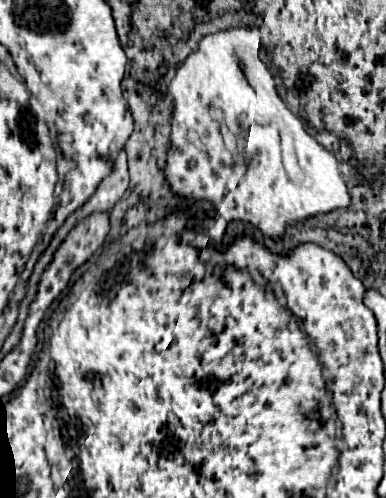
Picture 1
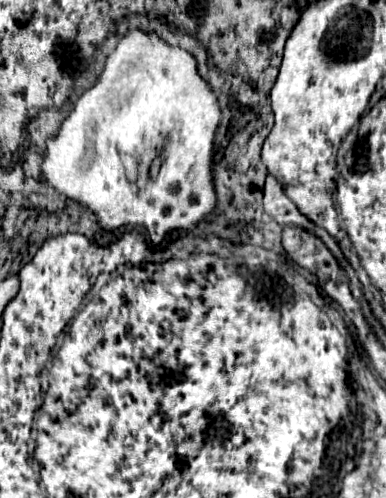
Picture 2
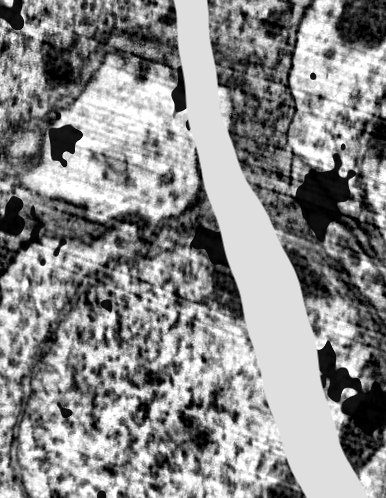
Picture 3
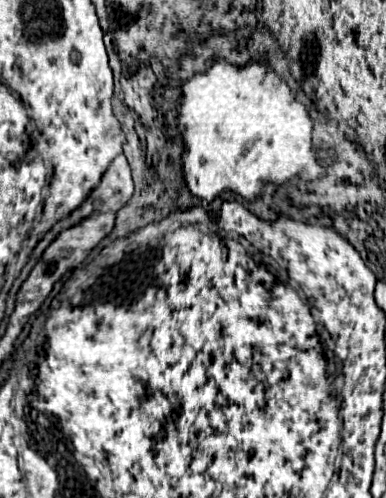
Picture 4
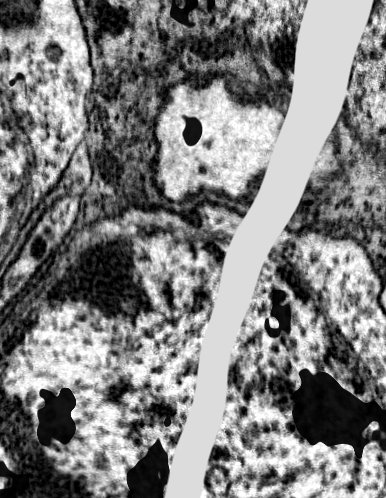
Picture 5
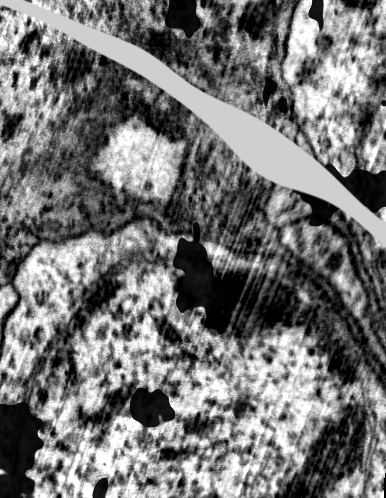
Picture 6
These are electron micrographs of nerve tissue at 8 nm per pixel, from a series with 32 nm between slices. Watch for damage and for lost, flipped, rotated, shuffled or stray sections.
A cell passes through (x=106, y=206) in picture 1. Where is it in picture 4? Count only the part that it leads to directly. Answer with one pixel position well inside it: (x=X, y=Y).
(x=114, y=193)

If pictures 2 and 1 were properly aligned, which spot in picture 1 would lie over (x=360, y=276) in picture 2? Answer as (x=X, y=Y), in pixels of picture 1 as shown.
(x=25, y=272)

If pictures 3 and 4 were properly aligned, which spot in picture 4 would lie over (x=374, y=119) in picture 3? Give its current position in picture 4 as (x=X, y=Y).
(x=35, y=124)

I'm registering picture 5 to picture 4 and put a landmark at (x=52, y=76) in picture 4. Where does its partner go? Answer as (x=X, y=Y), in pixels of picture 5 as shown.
(x=29, y=67)

